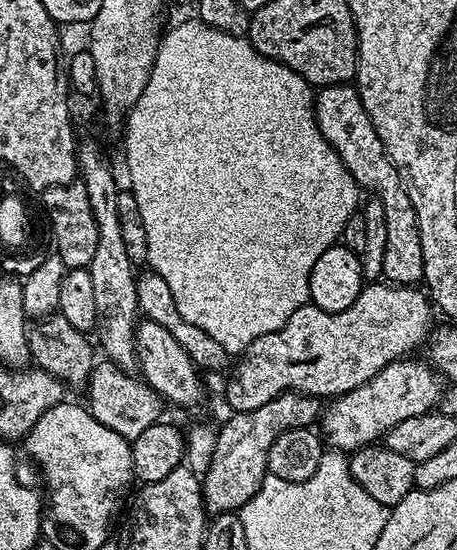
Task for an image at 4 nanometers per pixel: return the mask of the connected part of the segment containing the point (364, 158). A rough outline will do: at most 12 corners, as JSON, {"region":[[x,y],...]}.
{"region":[[353,85],[323,86],[320,132],[384,204],[382,278],[418,286],[416,208]]}

